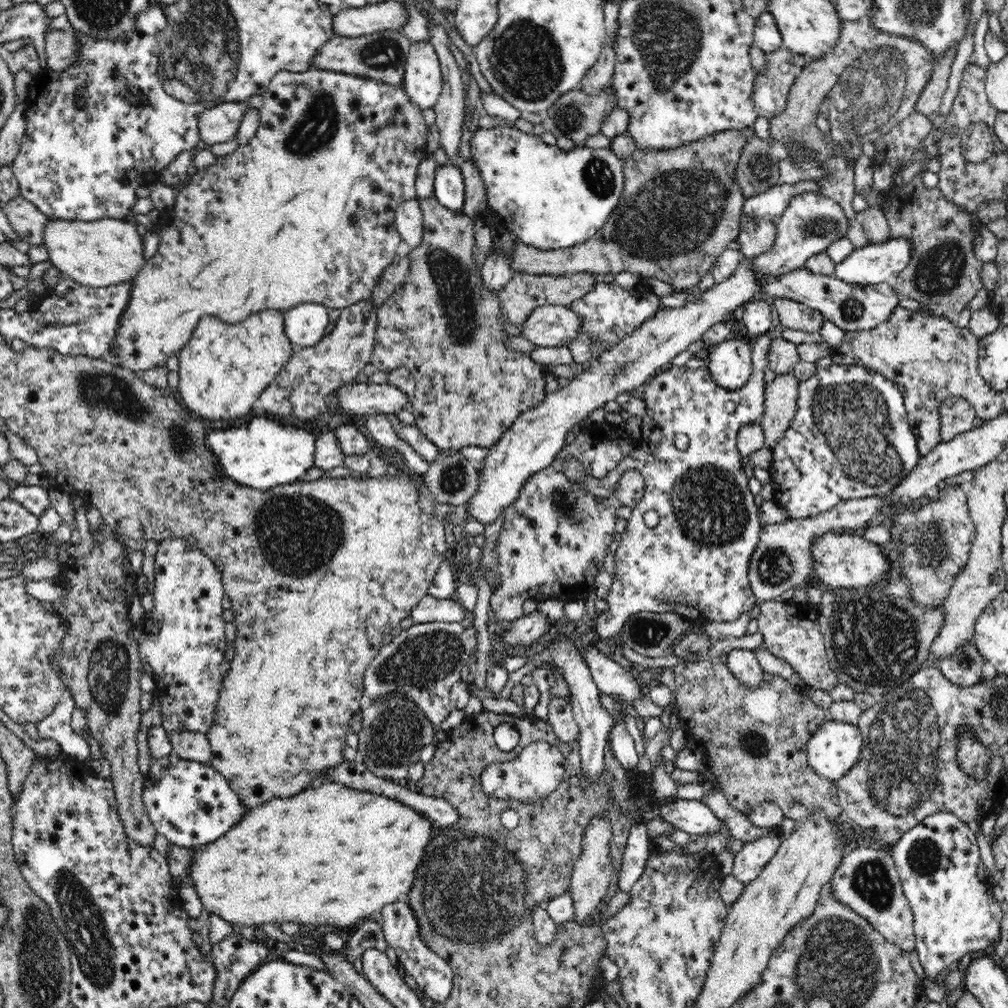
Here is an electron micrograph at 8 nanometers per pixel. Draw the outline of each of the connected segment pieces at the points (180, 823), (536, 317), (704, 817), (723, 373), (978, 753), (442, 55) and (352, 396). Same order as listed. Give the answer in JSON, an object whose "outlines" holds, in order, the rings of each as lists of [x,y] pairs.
{"outlines":[[[[173,754],[155,761],[143,778],[142,800],[154,829],[171,844],[187,849],[210,844],[249,812],[228,782],[211,766],[182,760]]],[[[542,306],[524,320],[520,337],[534,346],[567,346],[577,338],[581,321],[569,306]]],[[[678,799],[660,807],[660,815],[672,827],[689,835],[714,834],[726,830],[725,825],[712,813],[712,810],[697,799]]],[[[730,339],[705,354],[710,375],[722,388],[742,388],[753,371],[751,344],[746,340]]],[[[960,724],[956,728],[956,738],[957,750],[955,758],[957,766],[967,776],[978,782],[986,780],[986,776],[990,772],[992,751],[982,743],[982,739],[977,736],[977,732],[967,724]]],[[[429,22],[429,32],[431,33],[429,41],[435,48],[443,78],[443,86],[439,99],[433,106],[434,122],[438,125],[441,138],[441,147],[446,151],[447,157],[449,158],[448,162],[458,166],[458,148],[460,148],[460,136],[462,136],[460,124],[462,124],[462,118],[464,118],[465,108],[465,96],[462,84],[463,72],[460,71],[460,68],[458,68],[458,65],[454,60],[454,56],[452,56],[450,53],[450,49],[448,49],[449,39],[444,29],[442,29],[440,25],[434,25],[434,23]]],[[[360,378],[352,385],[344,385],[335,394],[338,406],[354,415],[397,415],[412,404],[412,397],[399,388],[386,384],[375,384]]]]}

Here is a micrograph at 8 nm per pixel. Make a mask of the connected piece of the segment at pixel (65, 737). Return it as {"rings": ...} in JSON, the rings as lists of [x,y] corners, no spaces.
{"rings":[[[69,690],[64,691],[63,699],[55,711],[36,725],[41,739],[55,740],[61,747],[61,754],[68,754],[87,762],[91,756],[88,742],[70,727],[72,711],[75,707],[72,693]]]}

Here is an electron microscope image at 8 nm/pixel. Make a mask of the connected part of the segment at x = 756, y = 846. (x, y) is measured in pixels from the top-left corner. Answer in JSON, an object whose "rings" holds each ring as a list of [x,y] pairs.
{"rings":[[[780,827],[772,828],[767,837],[746,843],[735,854],[731,875],[745,885],[754,882],[779,849],[783,840],[781,834]]]}

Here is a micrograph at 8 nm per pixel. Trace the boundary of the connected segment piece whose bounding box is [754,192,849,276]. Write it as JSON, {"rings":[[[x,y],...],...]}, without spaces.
{"rings":[[[813,192],[794,197],[785,213],[774,221],[777,228],[774,246],[767,253],[757,256],[754,262],[758,271],[774,276],[803,268],[811,256],[826,252],[834,241],[846,237],[849,229],[849,218],[843,208],[826,195]]]}

